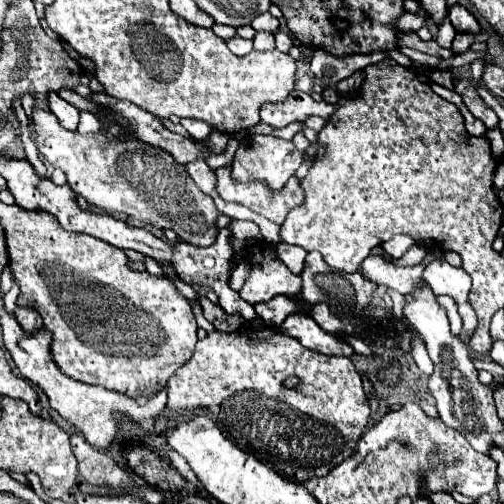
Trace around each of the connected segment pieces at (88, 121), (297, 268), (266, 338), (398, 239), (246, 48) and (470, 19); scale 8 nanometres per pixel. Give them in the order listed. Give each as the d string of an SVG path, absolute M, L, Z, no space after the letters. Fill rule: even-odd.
M81 112L81 120L79 120L79 128L77 128L79 132L89 134L89 132L95 132L99 128L101 128L101 122L99 122L97 116L93 116L89 112Z
M281 242L276 246L276 253L291 272L297 275L302 272L307 255L303 248Z
M261 326L261 328L245 328L245 330L237 330L237 332L211 332L207 334L207 338L199 340L197 342L197 348L195 348L195 354L191 356L191 360L187 364L183 364L171 378L169 378L169 386L167 386L167 394L169 394L169 402L167 402L167 408L179 416L187 414L187 412L197 412L197 410L207 410L209 416L217 422L217 426L225 432L225 436L237 444L239 448L243 448L245 452L253 454L253 458L261 460L263 464L267 464L269 468L273 468L277 474L289 478L289 480L297 480L299 484L307 482L309 478L321 478L321 476L327 476L333 468L337 468L343 460L351 458L355 452L357 452L357 442L361 440L363 432L367 430L367 422L369 422L369 402L367 402L367 396L363 392L363 386L361 386L361 376L357 372L357 368L353 366L353 362L347 358L347 356L325 356L325 354L319 354L319 352L313 352L309 348L305 348L303 344L297 342L297 338L291 338L291 336L285 336L279 328L275 326ZM287 378L299 378L299 384L293 386L293 388L287 388L285 386L285 380Z
M399 234L399 236L393 236L391 240L383 242L381 246L383 246L383 250L385 250L389 256L401 258L413 244L415 244L413 236L409 236L409 234Z
M239 36L227 40L227 44L229 44L229 50L233 50L233 54L237 54L237 56L249 54L253 50L253 40L243 40Z
M451 6L449 8L449 20L457 32L473 32L473 34L481 32L479 22L475 20L475 16L465 6Z

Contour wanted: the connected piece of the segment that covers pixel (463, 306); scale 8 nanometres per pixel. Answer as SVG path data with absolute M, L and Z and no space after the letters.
M437 258L425 268L425 282L431 286L435 296L447 294L455 300L465 332L473 334L473 330L477 330L477 314L469 304L471 280L467 272L463 268L451 266L447 260Z

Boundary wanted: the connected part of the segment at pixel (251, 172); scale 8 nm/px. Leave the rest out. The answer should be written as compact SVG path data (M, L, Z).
M247 136L241 140L235 158L233 158L233 178L239 182L265 180L271 188L281 188L301 166L303 154L293 146L293 142L277 136Z

